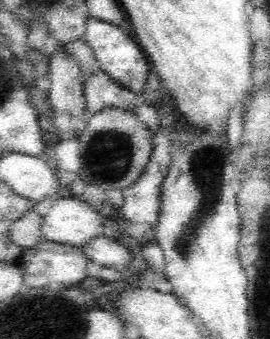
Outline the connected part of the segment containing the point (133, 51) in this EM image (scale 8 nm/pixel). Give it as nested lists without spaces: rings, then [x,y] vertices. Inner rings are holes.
[[[89,17],[85,41],[91,45],[97,61],[99,61],[101,71],[105,71],[113,81],[117,81],[125,89],[131,89],[135,93],[145,91],[147,75],[153,71],[151,69],[151,61],[147,59],[147,55],[141,49],[141,45],[137,41],[133,41],[119,25],[111,25],[107,21],[99,21],[95,17]]]

